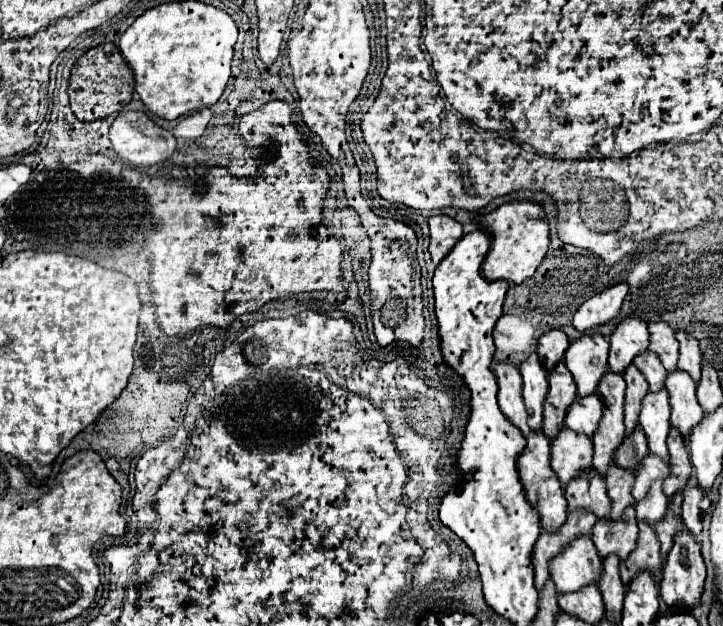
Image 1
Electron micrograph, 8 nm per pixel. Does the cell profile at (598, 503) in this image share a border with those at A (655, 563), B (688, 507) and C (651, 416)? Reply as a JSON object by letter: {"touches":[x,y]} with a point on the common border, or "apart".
{"A":"apart","B":"apart","C":"apart"}

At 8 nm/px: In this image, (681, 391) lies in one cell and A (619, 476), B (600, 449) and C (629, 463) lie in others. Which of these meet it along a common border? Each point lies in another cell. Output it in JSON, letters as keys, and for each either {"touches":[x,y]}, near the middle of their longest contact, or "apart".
{"A":"apart","B":"apart","C":"apart"}

